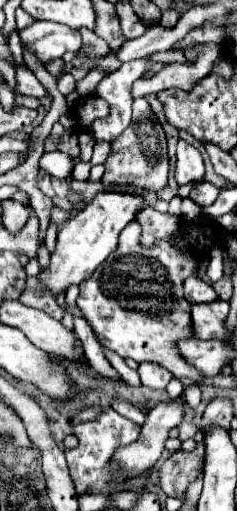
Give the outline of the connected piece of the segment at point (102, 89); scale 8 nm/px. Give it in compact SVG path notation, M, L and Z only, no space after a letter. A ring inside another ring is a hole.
M148 55L148 57L136 59L136 61L124 63L118 71L106 75L98 83L96 93L110 103L110 115L104 117L104 119L94 121L90 125L90 133L98 141L112 141L128 127L130 115L132 115L130 89L132 89L132 83L142 77L142 73L150 65L150 61L152 59Z

